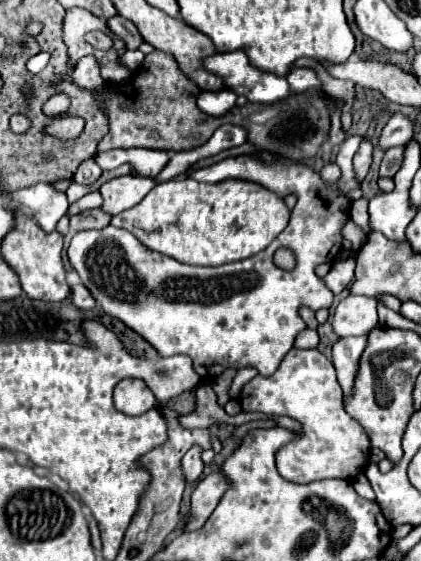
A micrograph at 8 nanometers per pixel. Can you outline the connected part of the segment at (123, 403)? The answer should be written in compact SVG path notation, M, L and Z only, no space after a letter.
M139 379L120 381L116 385L113 395L115 408L127 413L127 415L141 415L149 409L157 409L155 395Z

